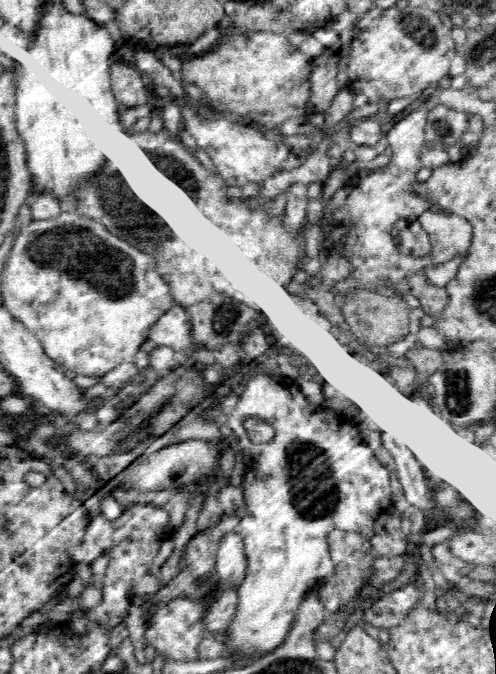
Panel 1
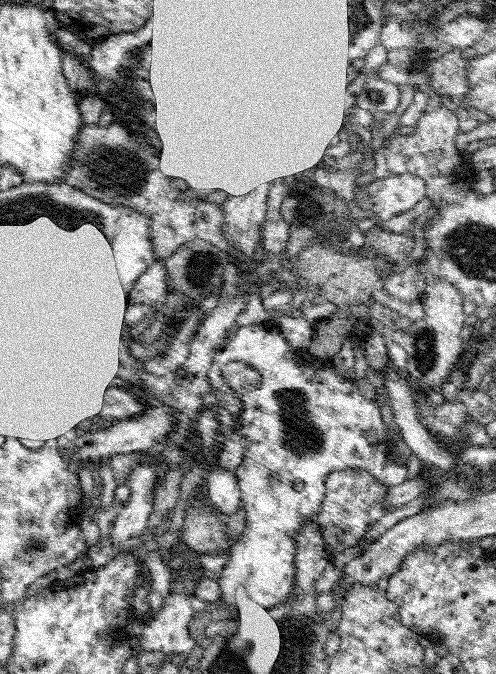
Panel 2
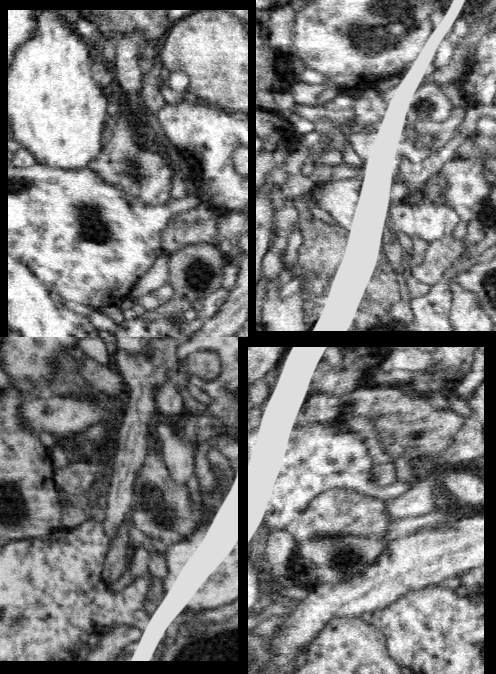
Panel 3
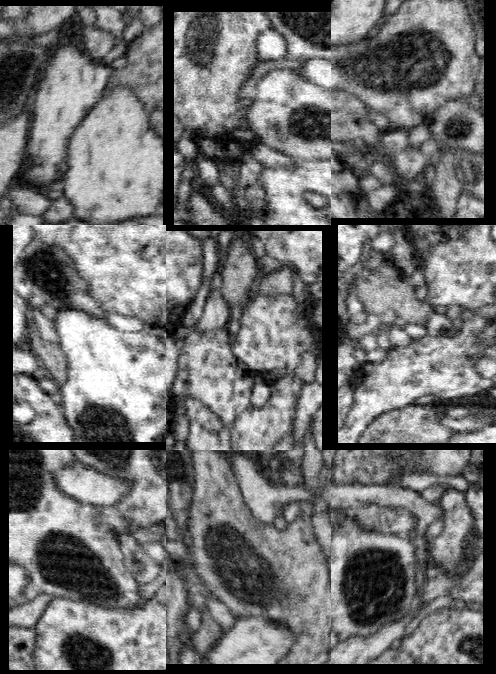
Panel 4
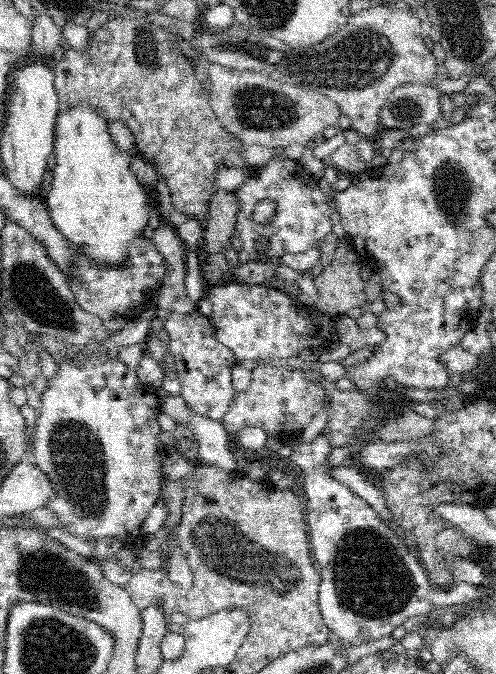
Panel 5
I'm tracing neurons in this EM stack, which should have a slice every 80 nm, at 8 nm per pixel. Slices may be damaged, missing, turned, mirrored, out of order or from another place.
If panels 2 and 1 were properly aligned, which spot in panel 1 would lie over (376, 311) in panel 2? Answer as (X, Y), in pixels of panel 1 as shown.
(409, 349)

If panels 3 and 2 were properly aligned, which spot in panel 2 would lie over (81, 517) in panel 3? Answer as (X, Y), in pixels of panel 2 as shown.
(111, 551)

